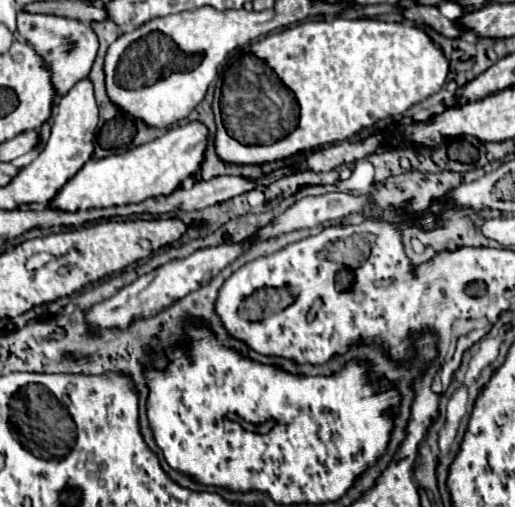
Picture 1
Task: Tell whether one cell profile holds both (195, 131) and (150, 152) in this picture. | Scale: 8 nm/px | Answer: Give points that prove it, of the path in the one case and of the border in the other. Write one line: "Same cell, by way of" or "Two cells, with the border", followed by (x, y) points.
Same cell, by way of (173, 137)

